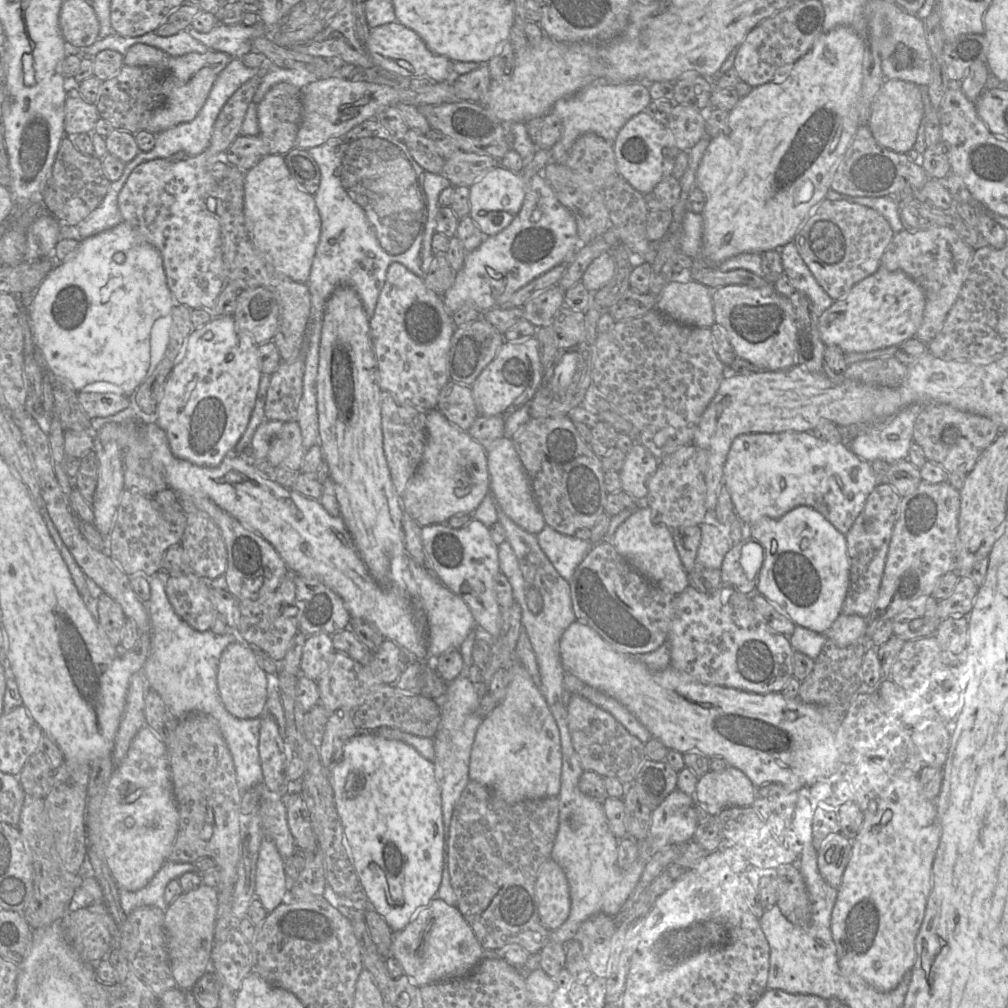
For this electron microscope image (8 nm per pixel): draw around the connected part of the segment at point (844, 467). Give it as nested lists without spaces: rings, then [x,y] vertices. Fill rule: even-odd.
[[[787,430],[737,436],[724,465],[723,483],[739,519],[746,526],[762,517],[780,518],[794,507],[806,505],[821,513],[839,532],[846,535],[864,508],[868,496],[881,484],[881,480],[876,477],[870,463],[854,454],[847,443],[823,441],[817,439],[812,432]]]

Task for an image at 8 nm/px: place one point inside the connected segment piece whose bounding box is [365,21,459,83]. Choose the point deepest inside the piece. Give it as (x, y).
(394, 47)

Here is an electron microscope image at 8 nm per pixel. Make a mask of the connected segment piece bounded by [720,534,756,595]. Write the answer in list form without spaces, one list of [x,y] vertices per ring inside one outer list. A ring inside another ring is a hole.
[[[748,534],[737,543],[733,543],[726,553],[721,566],[721,581],[724,585],[731,585],[737,591],[751,595],[756,590],[756,583],[752,576],[748,576],[741,566],[742,548],[745,544],[752,543]]]

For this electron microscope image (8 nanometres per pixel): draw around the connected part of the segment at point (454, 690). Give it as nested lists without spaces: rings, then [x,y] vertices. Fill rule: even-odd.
[[[460,673],[454,680],[447,682],[447,692],[443,697],[442,720],[434,738],[435,746],[435,775],[439,783],[442,798],[442,814],[444,836],[446,840],[446,857],[443,866],[442,881],[437,897],[451,906],[457,905],[457,897],[453,890],[448,866],[448,837],[450,822],[460,796],[470,781],[469,767],[472,746],[476,731],[482,721],[479,715],[480,687],[474,685],[469,678]]]

